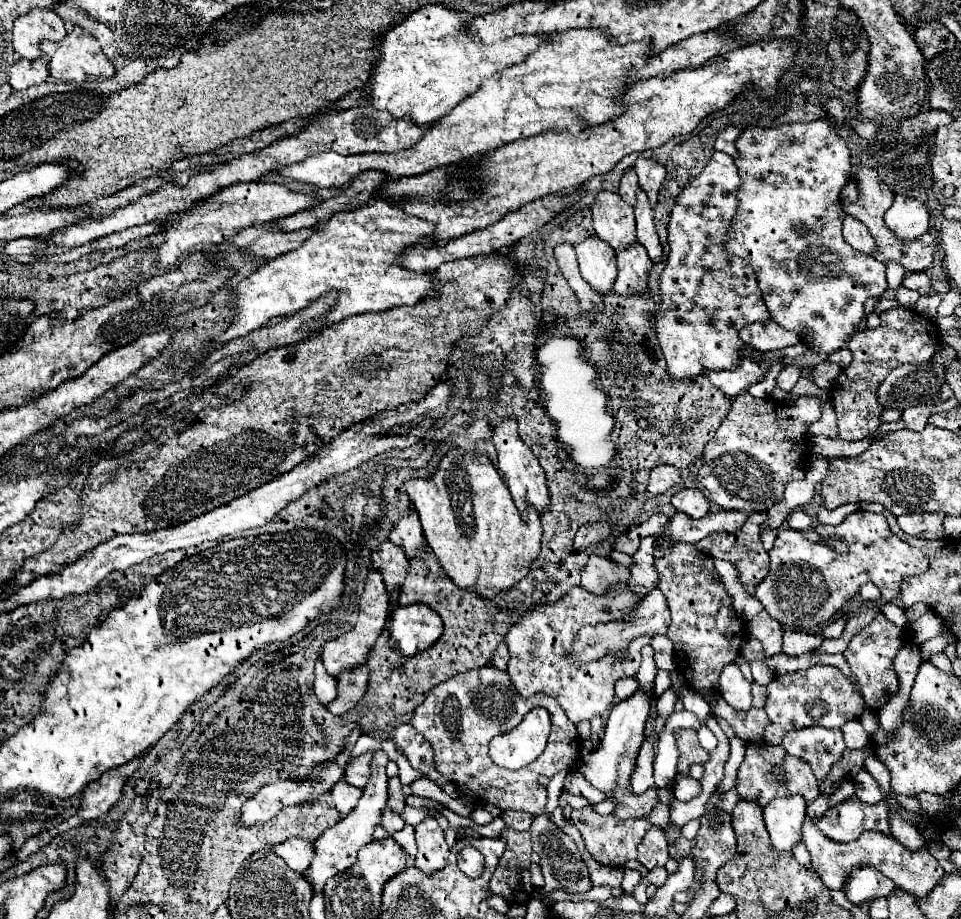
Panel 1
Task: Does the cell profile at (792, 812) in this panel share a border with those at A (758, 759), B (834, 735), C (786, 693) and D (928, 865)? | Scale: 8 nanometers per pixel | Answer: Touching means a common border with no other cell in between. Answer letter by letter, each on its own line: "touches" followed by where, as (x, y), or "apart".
A: touches (788, 796)
B: apart
C: apart
D: touches (801, 828)

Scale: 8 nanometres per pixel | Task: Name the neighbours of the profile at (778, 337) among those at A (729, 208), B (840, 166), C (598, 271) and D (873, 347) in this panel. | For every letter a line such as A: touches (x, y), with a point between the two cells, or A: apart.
A: touches (745, 341)
B: touches (787, 328)
C: apart
D: apart

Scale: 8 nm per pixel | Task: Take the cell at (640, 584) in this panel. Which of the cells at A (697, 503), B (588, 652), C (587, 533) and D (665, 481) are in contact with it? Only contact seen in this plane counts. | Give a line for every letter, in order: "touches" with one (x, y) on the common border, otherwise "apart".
A: apart
B: touches (649, 593)
C: apart
D: apart

